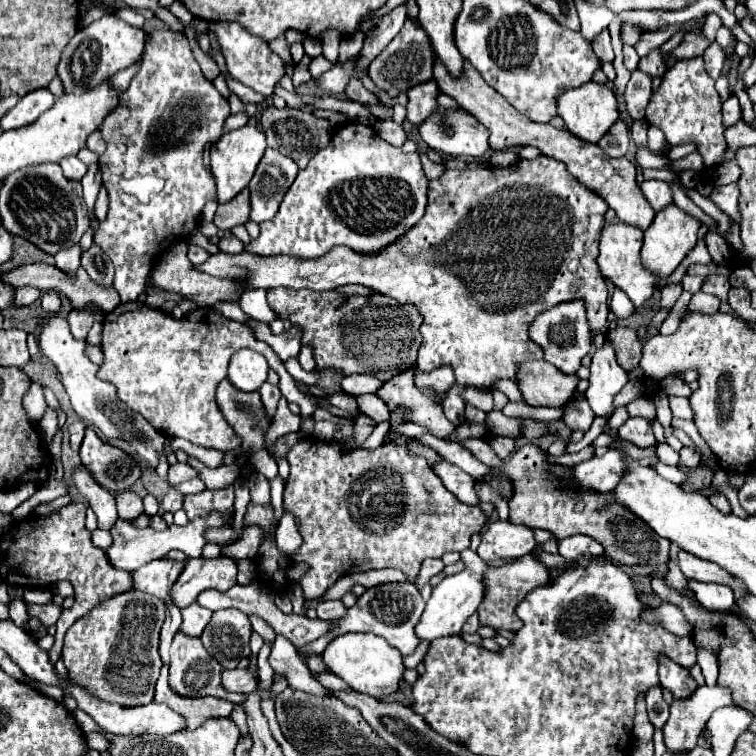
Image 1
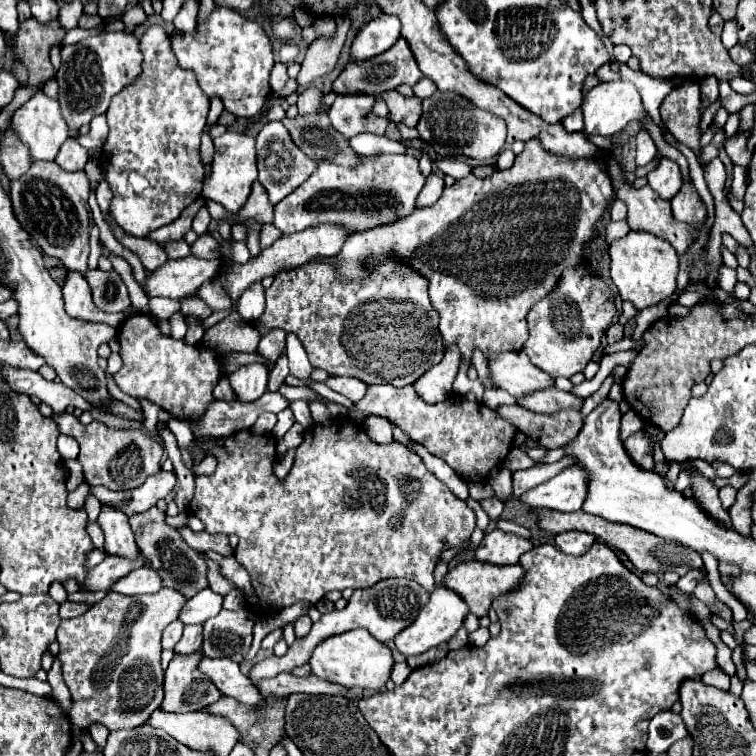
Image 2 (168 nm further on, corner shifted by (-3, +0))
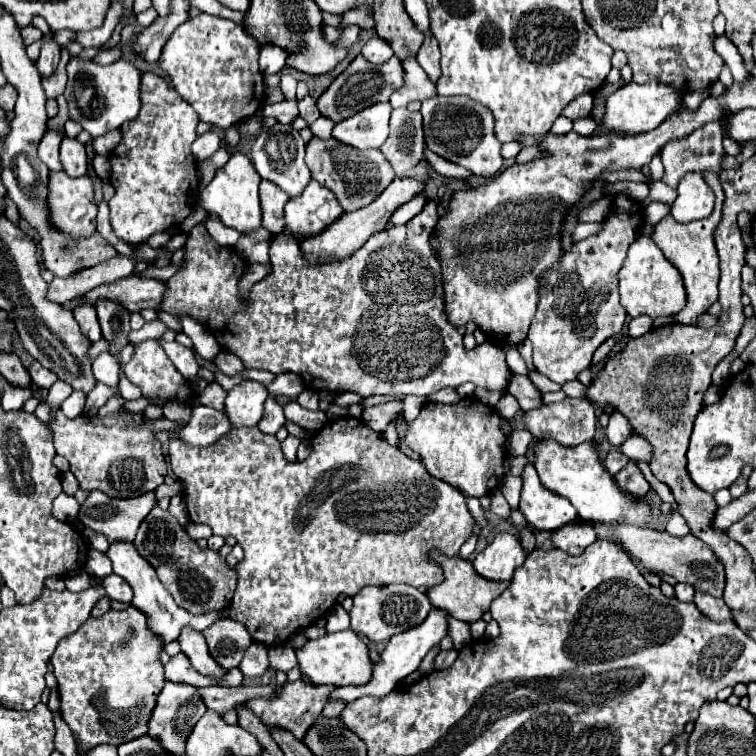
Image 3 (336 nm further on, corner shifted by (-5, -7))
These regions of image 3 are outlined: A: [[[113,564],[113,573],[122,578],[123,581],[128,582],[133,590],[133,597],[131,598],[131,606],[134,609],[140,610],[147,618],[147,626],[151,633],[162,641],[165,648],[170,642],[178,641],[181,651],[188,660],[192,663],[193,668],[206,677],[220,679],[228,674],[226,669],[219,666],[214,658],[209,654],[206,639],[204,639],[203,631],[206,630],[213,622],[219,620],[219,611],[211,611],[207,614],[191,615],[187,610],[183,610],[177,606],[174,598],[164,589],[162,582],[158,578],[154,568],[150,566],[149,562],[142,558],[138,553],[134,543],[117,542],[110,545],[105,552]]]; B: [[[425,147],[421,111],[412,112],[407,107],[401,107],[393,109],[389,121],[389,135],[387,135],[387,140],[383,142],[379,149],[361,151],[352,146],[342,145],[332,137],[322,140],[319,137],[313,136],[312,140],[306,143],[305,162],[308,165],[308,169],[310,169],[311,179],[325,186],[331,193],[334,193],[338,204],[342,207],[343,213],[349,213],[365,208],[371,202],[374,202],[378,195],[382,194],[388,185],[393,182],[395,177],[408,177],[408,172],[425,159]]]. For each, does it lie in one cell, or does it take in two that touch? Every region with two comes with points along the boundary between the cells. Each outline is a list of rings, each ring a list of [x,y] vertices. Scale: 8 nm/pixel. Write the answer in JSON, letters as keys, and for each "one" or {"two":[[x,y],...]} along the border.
{"A":{"two":[[202,631],[185,625],[179,631],[177,640]]},"B":{"two":[[379,148],[382,156],[396,176]]}}

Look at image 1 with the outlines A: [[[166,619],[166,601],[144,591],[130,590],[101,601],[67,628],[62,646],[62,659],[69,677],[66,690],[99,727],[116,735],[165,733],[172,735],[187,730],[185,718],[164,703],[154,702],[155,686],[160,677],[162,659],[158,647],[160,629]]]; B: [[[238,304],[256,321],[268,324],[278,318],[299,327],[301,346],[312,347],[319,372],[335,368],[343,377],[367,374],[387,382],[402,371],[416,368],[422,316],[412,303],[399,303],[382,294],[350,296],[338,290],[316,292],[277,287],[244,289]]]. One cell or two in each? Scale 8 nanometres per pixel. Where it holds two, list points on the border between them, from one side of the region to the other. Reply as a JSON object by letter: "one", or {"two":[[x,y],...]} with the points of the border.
{"A":{"two":[[67,680],[74,681],[97,698],[116,702],[121,706],[139,706],[153,702]]},"B":{"two":[[266,290],[266,303],[275,313],[276,317]]}}

